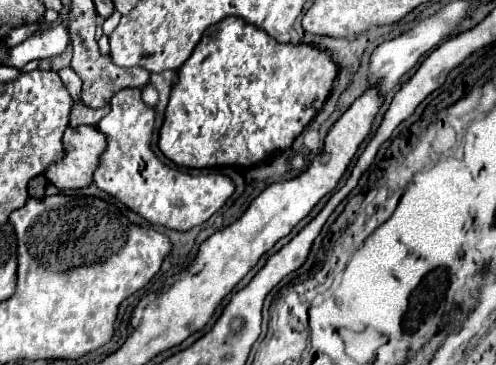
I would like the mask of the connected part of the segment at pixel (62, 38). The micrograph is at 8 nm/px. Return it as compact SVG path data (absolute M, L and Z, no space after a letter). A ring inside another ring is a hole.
M56 26L50 32L30 36L22 44L14 46L10 50L10 58L6 60L6 64L22 68L24 64L28 64L32 60L44 60L44 58L52 58L52 56L62 54L68 44L70 44L68 30L64 26Z

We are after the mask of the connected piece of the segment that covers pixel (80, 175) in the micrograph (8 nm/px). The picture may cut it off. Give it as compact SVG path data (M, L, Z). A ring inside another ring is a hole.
M70 126L64 134L66 156L62 162L48 166L48 182L58 186L60 190L90 186L104 146L108 146L106 138L104 134L100 134L100 130L96 130L96 126Z

